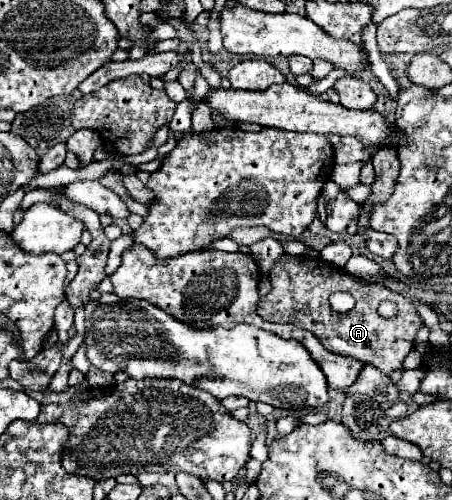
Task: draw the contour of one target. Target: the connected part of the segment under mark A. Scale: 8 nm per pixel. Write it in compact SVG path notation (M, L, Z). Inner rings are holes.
M283 254L271 274L273 290L259 300L259 316L269 322L289 322L297 328L313 332L319 342L333 354L351 356L355 360L361 360L363 364L371 364L383 374L389 374L397 368L401 368L403 358L413 348L415 332L423 326L419 314L415 312L409 298L377 284L361 282L359 278L353 278L351 274L345 274L341 268L329 264L321 256L289 256ZM333 292L349 292L357 304L351 312L335 312L329 306L329 296ZM363 294L369 294L369 300L363 300ZM381 300L393 300L399 306L399 314L385 320L377 314L377 306Z

